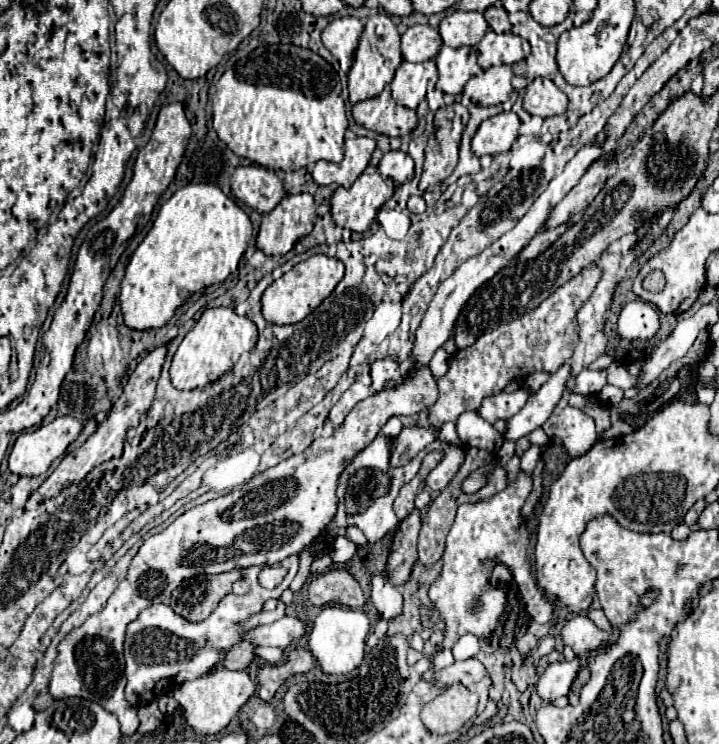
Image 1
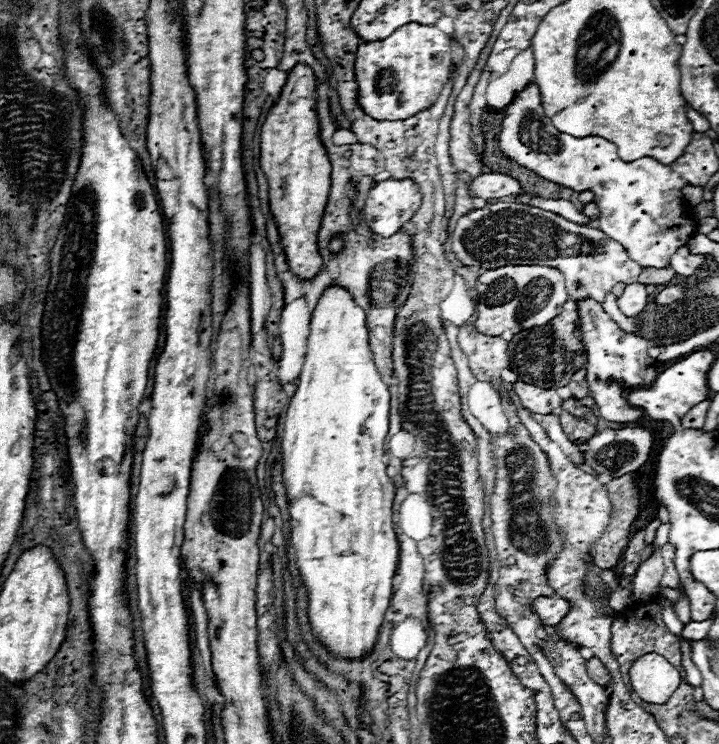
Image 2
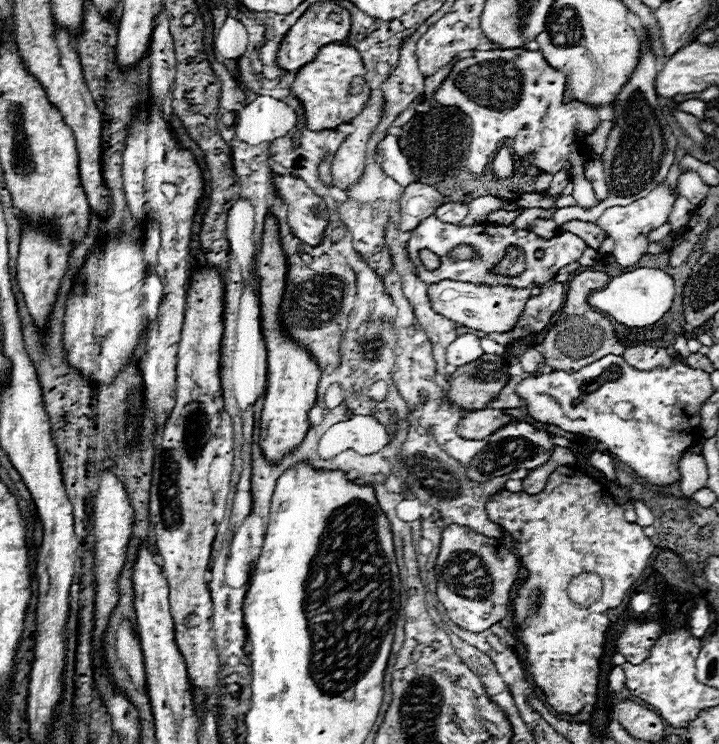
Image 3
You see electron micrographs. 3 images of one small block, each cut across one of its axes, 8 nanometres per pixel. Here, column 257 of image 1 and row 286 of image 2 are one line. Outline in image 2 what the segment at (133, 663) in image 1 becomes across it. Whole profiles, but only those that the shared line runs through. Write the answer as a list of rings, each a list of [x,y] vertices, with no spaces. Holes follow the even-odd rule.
[[[496,202],[460,218],[452,232],[452,252],[462,264],[478,268],[500,268],[506,264],[554,266],[564,274],[566,290],[576,300],[592,296],[604,302],[614,284],[634,284],[642,272],[630,260],[626,248],[610,240],[602,230],[574,224],[554,212],[518,202]]]

